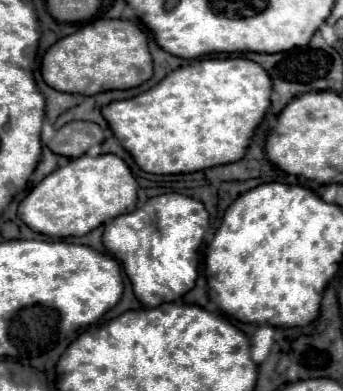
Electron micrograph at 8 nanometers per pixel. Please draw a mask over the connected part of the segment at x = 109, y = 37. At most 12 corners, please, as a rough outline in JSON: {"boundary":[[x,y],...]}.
{"boundary":[[96,20],[58,40],[42,78],[68,94],[152,76],[146,34]]}

